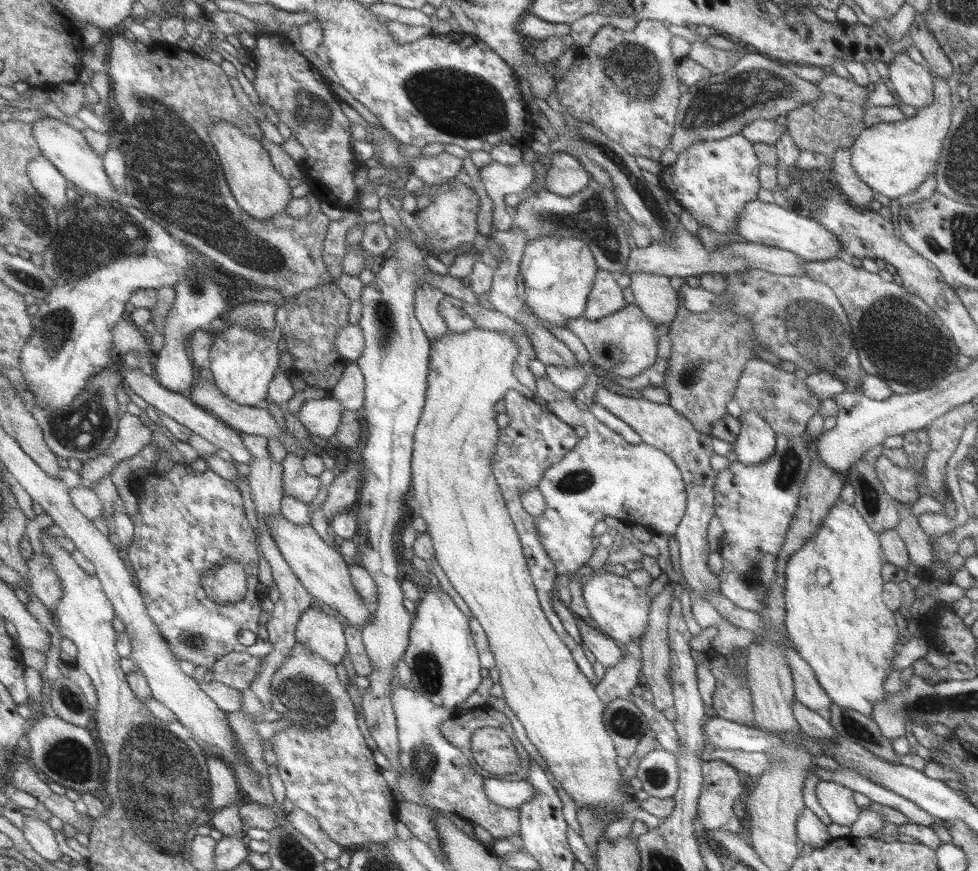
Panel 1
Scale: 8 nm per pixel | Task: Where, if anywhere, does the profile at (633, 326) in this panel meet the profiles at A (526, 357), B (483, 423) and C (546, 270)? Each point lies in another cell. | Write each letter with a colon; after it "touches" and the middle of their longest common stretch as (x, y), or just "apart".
A: apart
B: apart
C: touches (571, 319)

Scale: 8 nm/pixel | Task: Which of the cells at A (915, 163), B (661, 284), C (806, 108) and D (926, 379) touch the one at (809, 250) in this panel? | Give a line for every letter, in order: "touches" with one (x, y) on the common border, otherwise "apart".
A: apart
B: apart
C: apart
D: touches (822, 260)

